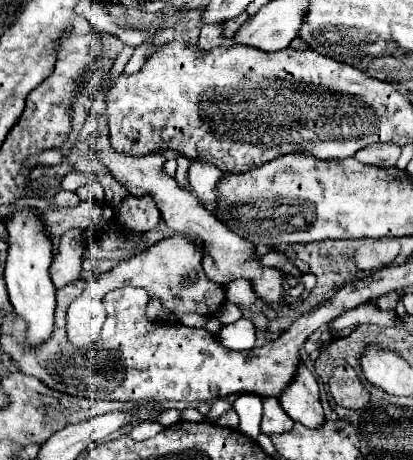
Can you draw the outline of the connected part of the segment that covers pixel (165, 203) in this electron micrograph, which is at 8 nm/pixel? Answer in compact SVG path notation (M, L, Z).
M92 112L96 118L98 118L98 130L94 134L94 140L96 140L96 146L94 146L94 154L96 158L108 168L110 176L114 180L118 180L128 192L132 192L134 196L144 196L144 194L150 194L154 198L154 202L158 204L160 212L162 212L162 218L166 220L166 226L178 234L184 234L184 236L190 236L190 238L196 238L202 242L204 246L204 258L202 258L202 266L204 266L204 272L206 276L212 280L212 282L218 282L218 284L228 284L230 280L236 280L236 278L244 278L252 284L252 290L254 294L270 308L284 308L284 306L290 306L288 304L288 296L284 292L284 280L290 276L286 274L284 270L280 268L270 268L270 266L264 266L260 264L258 260L258 254L256 254L256 248L252 246L252 242L240 238L238 234L234 234L230 228L226 228L224 224L220 224L220 220L216 220L198 200L198 196L194 192L188 192L188 190L182 190L176 180L172 176L168 176L164 170L162 170L162 164L164 164L164 156L160 152L156 154L146 154L146 156L132 156L132 154L126 154L126 152L118 152L110 146L110 134L108 134L108 124L106 124L106 118L102 112Z

